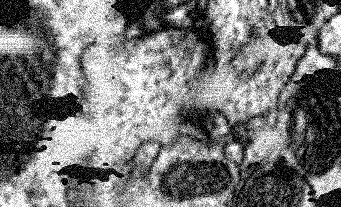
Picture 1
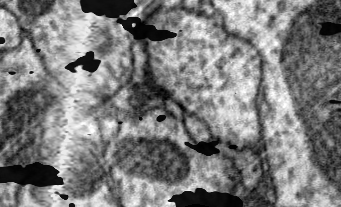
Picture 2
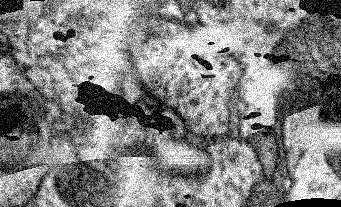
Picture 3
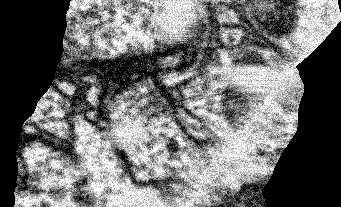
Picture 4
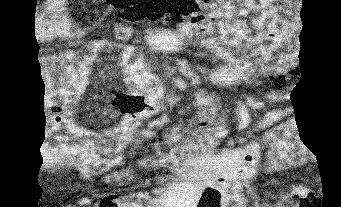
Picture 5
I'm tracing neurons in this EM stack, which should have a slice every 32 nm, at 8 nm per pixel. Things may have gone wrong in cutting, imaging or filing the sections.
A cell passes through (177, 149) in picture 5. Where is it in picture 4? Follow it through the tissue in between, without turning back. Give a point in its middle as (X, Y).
(151, 143)

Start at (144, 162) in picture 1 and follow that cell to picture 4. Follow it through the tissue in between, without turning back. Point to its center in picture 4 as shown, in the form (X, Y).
(192, 125)

